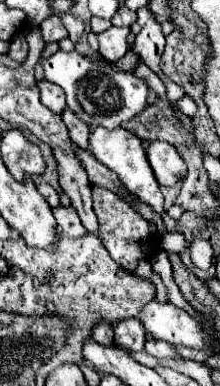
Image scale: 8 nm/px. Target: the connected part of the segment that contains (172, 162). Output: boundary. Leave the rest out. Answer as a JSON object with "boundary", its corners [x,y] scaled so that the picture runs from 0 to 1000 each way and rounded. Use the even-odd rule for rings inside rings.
{"boundary":[[[682,368],[673,373],[673,415],[709,451],[727,482],[791,482],[845,456],[845,425],[764,368]]]}

